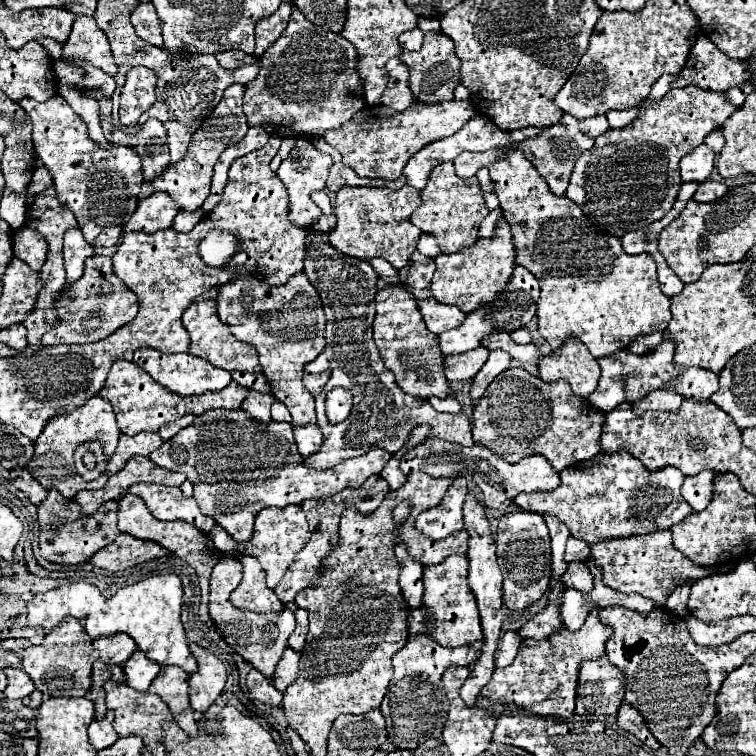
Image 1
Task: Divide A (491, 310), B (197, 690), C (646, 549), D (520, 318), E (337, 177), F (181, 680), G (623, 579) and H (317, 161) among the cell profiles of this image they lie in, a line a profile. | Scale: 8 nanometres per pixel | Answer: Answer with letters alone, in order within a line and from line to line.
A D
B
C G
E
F
H

